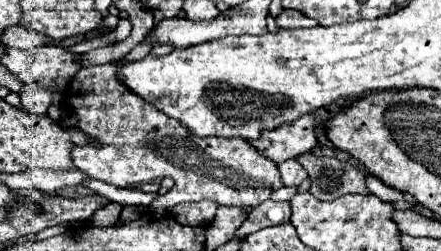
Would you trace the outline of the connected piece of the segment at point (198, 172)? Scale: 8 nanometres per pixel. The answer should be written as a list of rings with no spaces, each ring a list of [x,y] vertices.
[[[117,63],[83,67],[65,89],[61,105],[75,111],[79,117],[77,125],[101,143],[101,149],[91,145],[73,149],[71,157],[77,169],[115,187],[135,187],[171,177],[175,187],[170,190],[170,198],[156,199],[151,204],[156,213],[170,211],[177,203],[203,199],[219,205],[257,207],[269,199],[271,191],[283,187],[277,165],[257,153],[253,145],[243,139],[195,137],[179,121],[159,113],[159,109],[147,105],[127,85],[119,83],[117,71]]]

